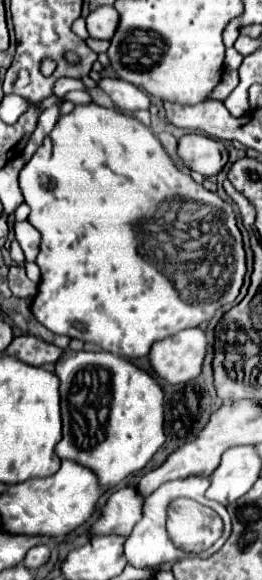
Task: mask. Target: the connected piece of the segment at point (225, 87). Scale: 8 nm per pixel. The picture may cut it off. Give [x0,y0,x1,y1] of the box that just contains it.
[207,70,239,102]

